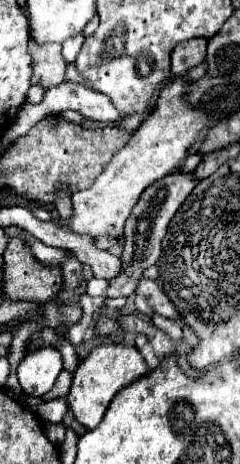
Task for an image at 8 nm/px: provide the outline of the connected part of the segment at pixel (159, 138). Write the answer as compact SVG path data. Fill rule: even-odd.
M175 80L173 84L165 86L155 112L137 128L131 140L111 158L111 162L103 168L99 178L81 192L71 196L73 200L73 218L67 226L77 234L91 234L95 238L109 234L121 236L127 216L131 214L135 202L143 194L147 186L157 182L159 178L167 176L173 168L177 168L185 156L189 146L195 142L199 130L211 124L207 112L201 106L191 106L185 96L187 80Z

